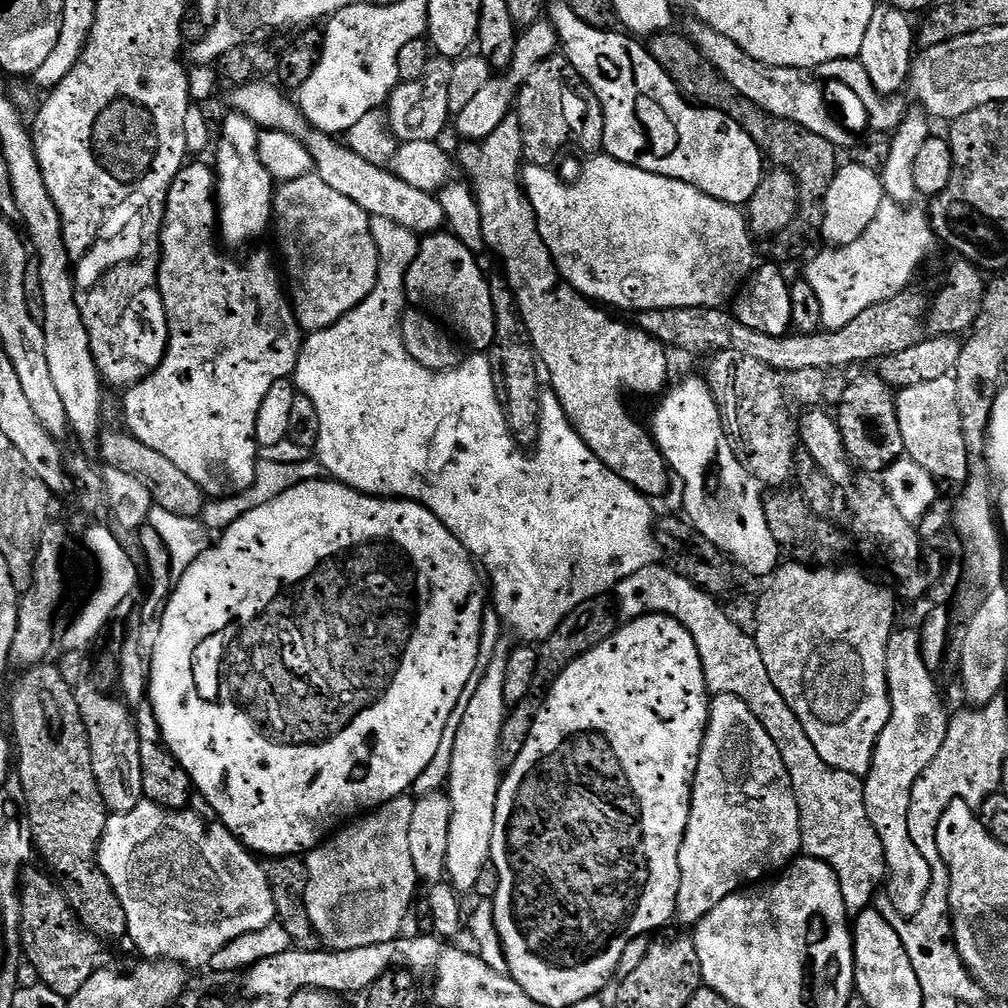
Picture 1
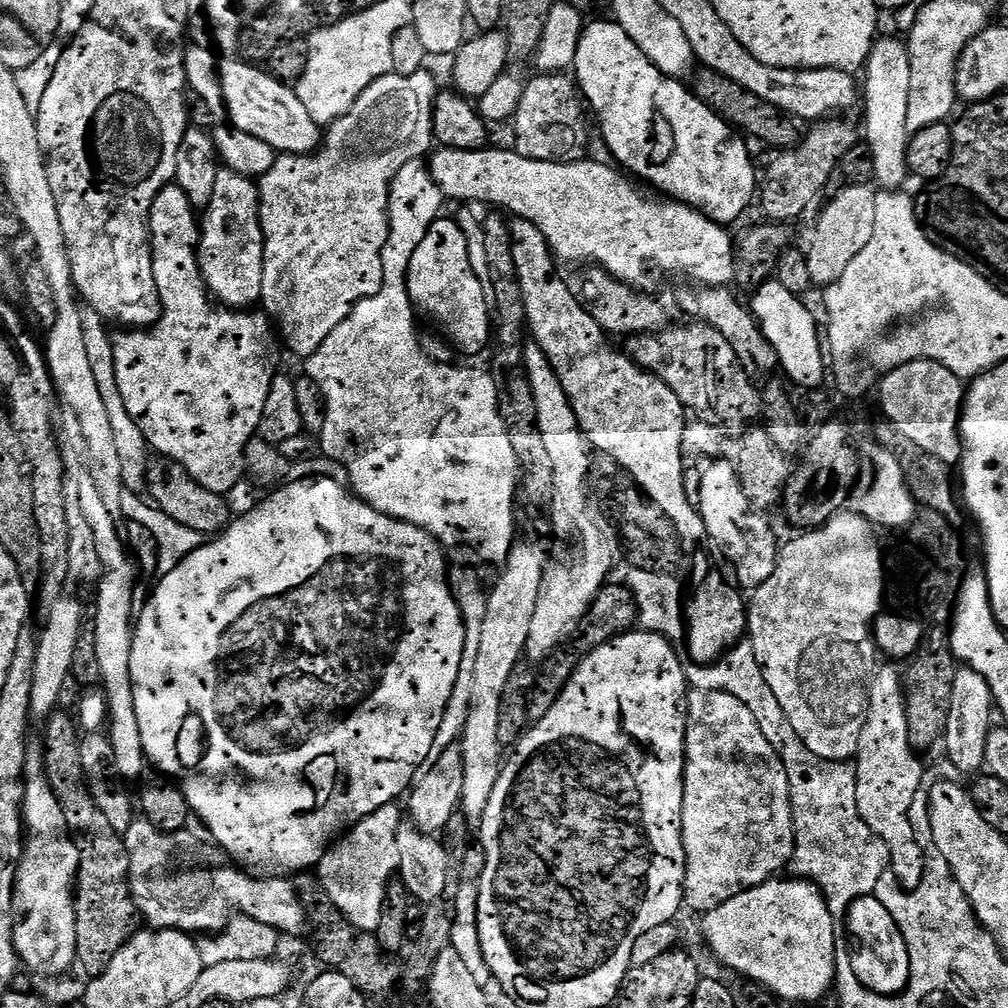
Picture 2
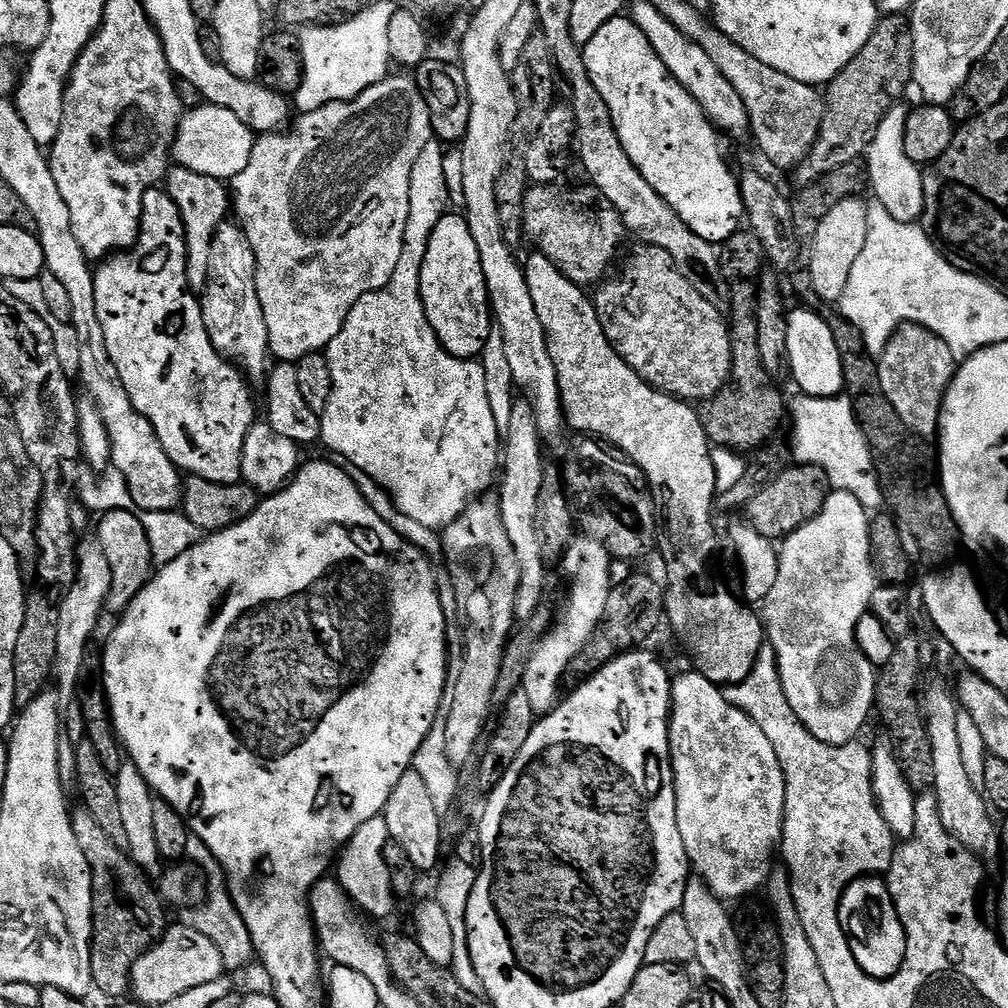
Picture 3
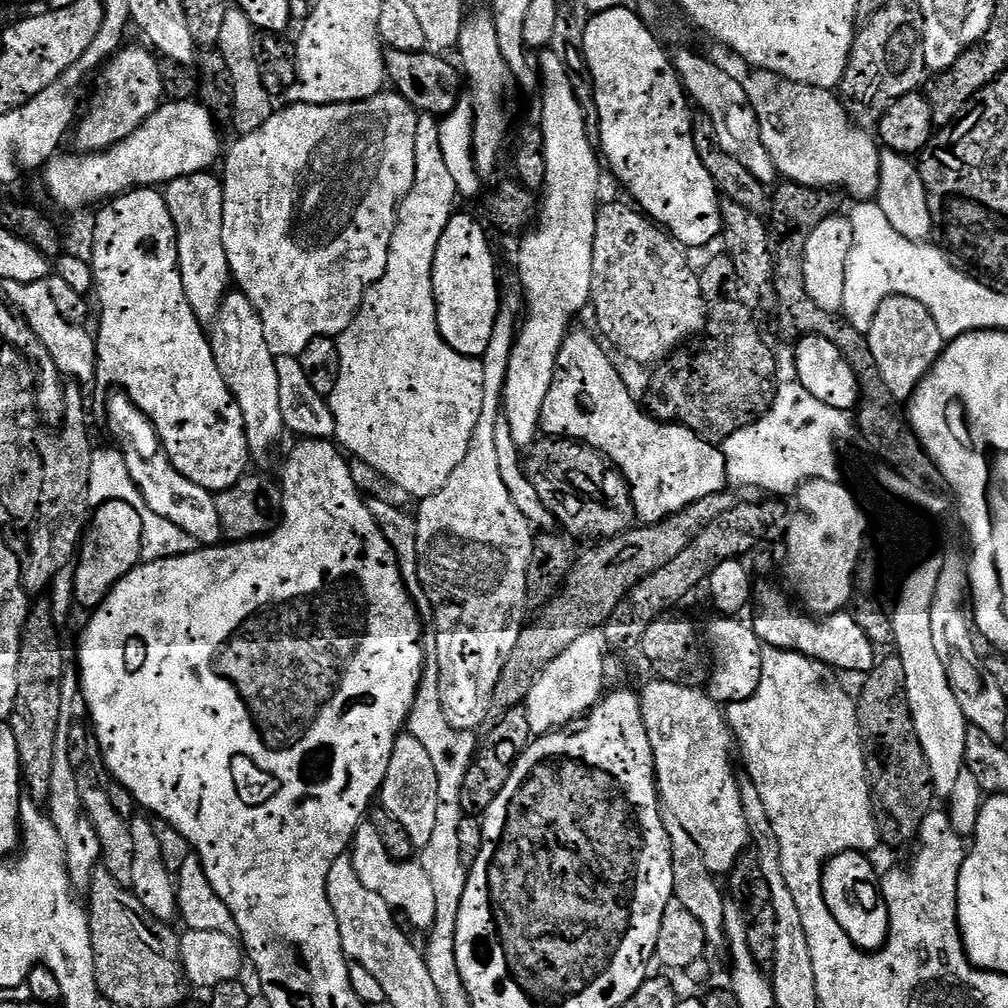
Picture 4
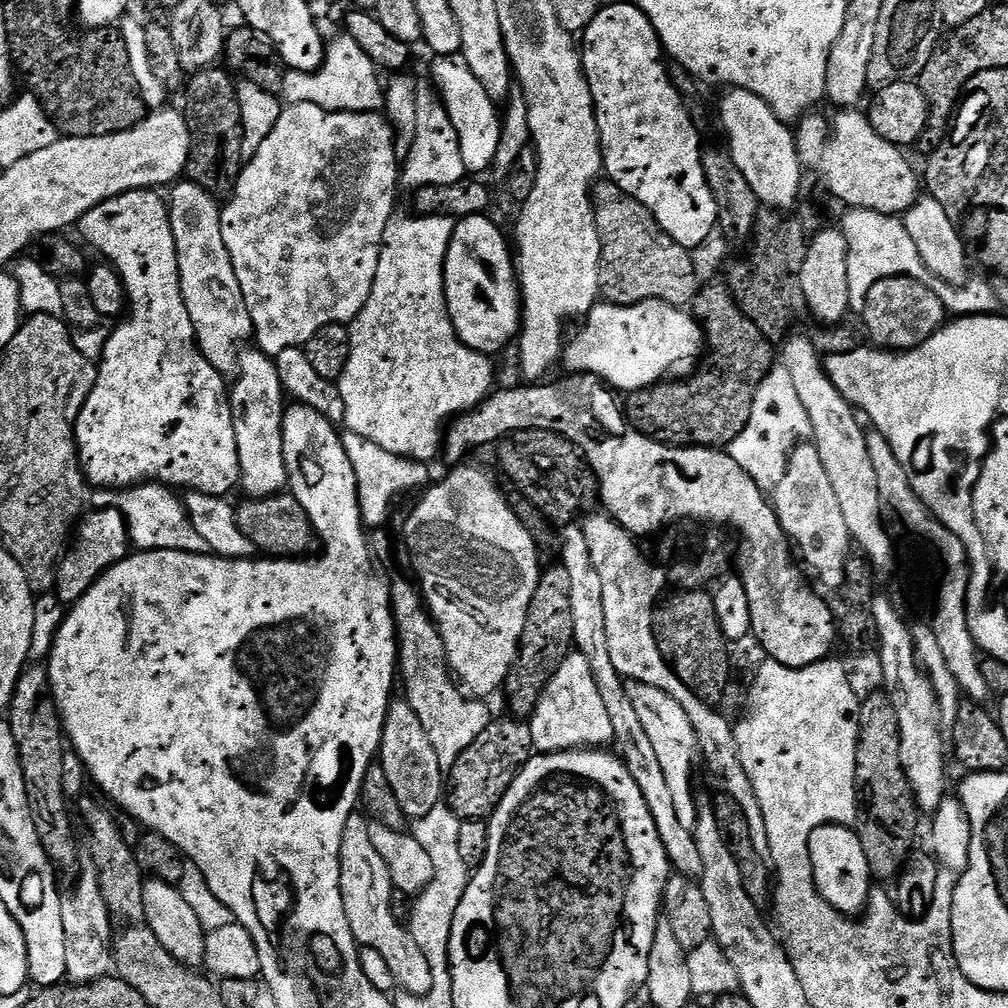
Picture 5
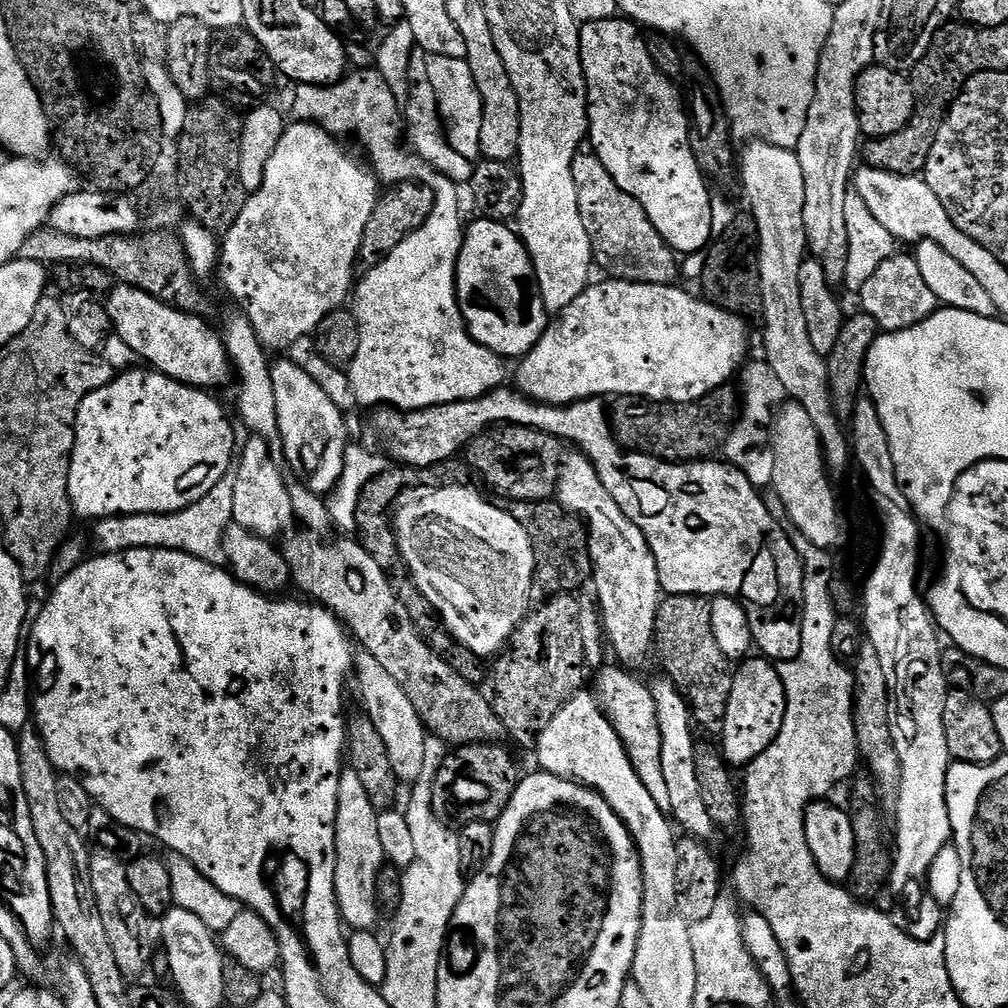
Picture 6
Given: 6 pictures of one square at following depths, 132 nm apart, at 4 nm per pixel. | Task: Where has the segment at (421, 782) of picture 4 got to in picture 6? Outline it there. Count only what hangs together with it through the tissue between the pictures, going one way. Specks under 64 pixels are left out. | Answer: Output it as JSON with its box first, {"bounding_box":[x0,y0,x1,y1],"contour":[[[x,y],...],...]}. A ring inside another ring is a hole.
{"bounding_box":[354,651,429,782],"contour":[[[357,651],[354,656],[354,680],[360,683],[360,700],[364,703],[363,711],[374,722],[382,742],[386,742],[386,754],[390,754],[390,766],[394,766],[397,781],[413,782],[422,773],[425,757],[426,740],[429,733],[420,721],[420,715],[414,710],[406,690],[386,674],[385,668],[369,652]]]}

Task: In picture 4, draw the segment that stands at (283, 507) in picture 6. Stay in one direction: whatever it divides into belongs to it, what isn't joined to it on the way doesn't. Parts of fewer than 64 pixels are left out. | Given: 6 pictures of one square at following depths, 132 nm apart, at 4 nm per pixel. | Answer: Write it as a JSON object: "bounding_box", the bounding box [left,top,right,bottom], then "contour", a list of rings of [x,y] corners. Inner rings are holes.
{"bounding_box":[210,290,286,457],"contour":[[[232,290],[225,296],[216,315],[216,322],[211,325],[210,339],[214,362],[226,382],[226,386],[234,394],[234,398],[238,402],[238,410],[242,410],[248,451],[253,457],[264,456],[279,442],[280,435],[285,435],[286,429],[282,422],[282,405],[280,399],[278,399],[276,357],[273,356],[270,346],[266,342],[266,334],[262,330],[262,322],[258,318],[250,298],[246,298],[243,292]]]}

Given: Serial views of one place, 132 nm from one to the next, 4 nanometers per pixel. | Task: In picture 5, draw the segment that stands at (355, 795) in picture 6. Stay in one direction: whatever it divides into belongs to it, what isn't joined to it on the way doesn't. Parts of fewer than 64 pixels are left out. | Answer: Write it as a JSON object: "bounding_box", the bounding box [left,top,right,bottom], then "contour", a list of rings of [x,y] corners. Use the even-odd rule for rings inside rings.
{"bounding_box":[340,814,430,996],"contour":[[[353,814],[346,822],[346,830],[342,830],[342,846],[340,847],[340,889],[342,890],[342,906],[346,906],[346,918],[350,922],[350,930],[354,934],[357,945],[378,950],[386,966],[390,966],[390,974],[394,974],[396,988],[424,996],[430,990],[430,962],[426,962],[426,954],[418,950],[418,942],[414,942],[411,931],[394,918],[390,910],[390,898],[394,891],[390,870],[374,850],[374,842],[370,842],[369,821],[363,815]]]}

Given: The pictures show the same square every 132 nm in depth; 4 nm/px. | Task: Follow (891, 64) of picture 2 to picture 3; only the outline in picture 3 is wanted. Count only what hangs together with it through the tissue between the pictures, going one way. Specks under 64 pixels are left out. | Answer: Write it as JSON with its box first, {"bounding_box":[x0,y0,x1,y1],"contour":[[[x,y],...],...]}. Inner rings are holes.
{"bounding_box":[866,106,924,224],"contour":[[[904,106],[891,108],[882,118],[878,130],[872,135],[866,153],[866,171],[870,181],[870,192],[898,222],[915,224],[924,214],[924,172],[921,165],[910,162],[904,149],[904,130],[908,121],[909,109]]]}

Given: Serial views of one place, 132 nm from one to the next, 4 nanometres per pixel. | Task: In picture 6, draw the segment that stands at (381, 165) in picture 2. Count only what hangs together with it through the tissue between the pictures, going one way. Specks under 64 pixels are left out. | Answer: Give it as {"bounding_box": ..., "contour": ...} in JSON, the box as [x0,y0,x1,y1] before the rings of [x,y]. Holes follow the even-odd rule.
{"bounding_box":[218,122,378,350],"contour":[[[311,122],[289,123],[284,129],[278,146],[274,146],[274,154],[270,154],[270,162],[266,162],[266,174],[262,178],[262,186],[245,199],[242,214],[238,214],[238,222],[234,222],[234,226],[228,235],[223,237],[218,276],[224,279],[225,290],[241,304],[237,305],[254,326],[254,334],[258,334],[260,343],[264,345],[265,349],[280,348],[280,350],[287,350],[294,342],[298,342],[298,338],[312,336],[317,326],[322,322],[322,318],[326,318],[331,312],[345,307],[344,299],[347,296],[349,299],[350,293],[353,291],[352,267],[354,269],[357,267],[362,233],[366,230],[366,222],[370,222],[370,214],[374,214],[376,209],[378,181],[376,173],[367,163],[359,164],[354,157],[348,156],[347,150],[340,144],[343,143],[318,124]]]}

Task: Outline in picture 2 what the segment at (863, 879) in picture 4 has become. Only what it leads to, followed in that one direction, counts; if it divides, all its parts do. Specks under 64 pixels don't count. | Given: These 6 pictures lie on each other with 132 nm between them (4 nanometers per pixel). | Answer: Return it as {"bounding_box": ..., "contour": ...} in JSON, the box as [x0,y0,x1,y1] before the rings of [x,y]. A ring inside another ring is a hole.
{"bounding_box":[846,895,908,996],"contour":[[[875,895],[863,896],[848,908],[846,925],[848,932],[860,947],[852,952],[852,973],[872,992],[883,996],[895,996],[908,987],[908,947],[894,922],[890,910],[878,902]]]}

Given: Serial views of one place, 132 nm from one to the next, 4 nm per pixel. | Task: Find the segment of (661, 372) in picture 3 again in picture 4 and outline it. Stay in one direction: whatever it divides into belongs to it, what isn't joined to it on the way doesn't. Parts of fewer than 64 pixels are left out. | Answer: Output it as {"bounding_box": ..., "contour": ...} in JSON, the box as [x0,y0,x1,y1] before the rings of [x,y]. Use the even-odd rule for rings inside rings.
{"bounding_box":[590,204,708,364],"contour":[[[608,204],[605,208],[603,205],[596,213],[590,308],[596,311],[599,335],[609,345],[612,343],[626,359],[636,364],[656,364],[666,359],[679,344],[705,331],[708,306],[704,302],[697,269],[692,269],[688,261],[689,253],[659,224],[628,204]]]}

